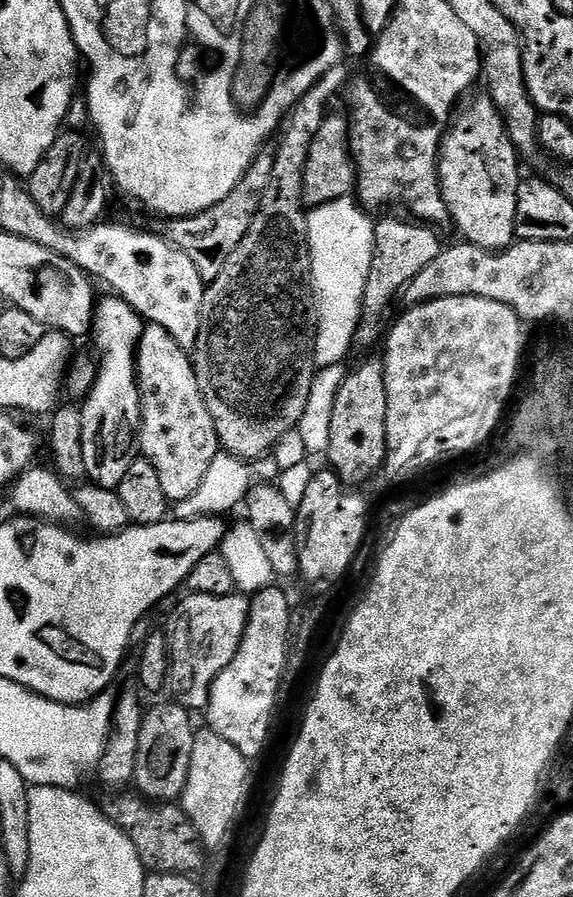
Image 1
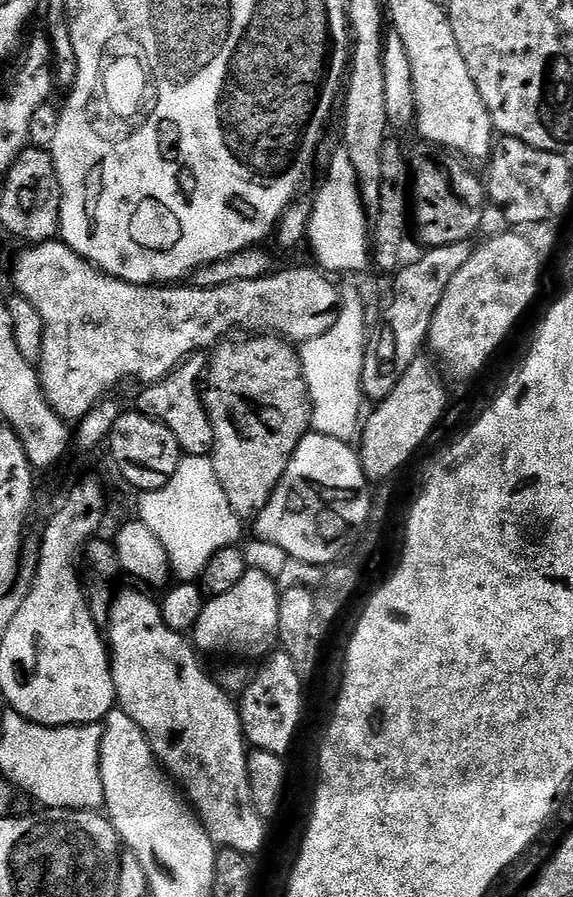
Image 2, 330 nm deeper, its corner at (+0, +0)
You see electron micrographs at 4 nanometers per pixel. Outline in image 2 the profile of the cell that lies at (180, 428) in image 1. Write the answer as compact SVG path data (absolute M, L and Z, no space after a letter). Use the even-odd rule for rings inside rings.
M195 352L157 384L141 387L140 397L134 404L135 411L168 427L170 434L178 438L184 456L208 456L214 446L214 426L210 422L207 410L204 409L201 389L196 389L196 383L199 380L201 383L202 377L207 373L208 361L209 357L204 352Z

